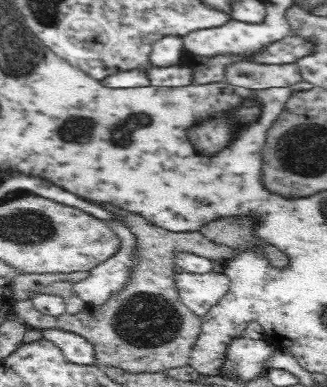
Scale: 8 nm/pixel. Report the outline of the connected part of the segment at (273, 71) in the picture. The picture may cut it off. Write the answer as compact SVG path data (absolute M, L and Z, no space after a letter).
M247 60L229 64L225 70L225 77L225 82L249 90L284 87L302 80L296 63L265 64Z

